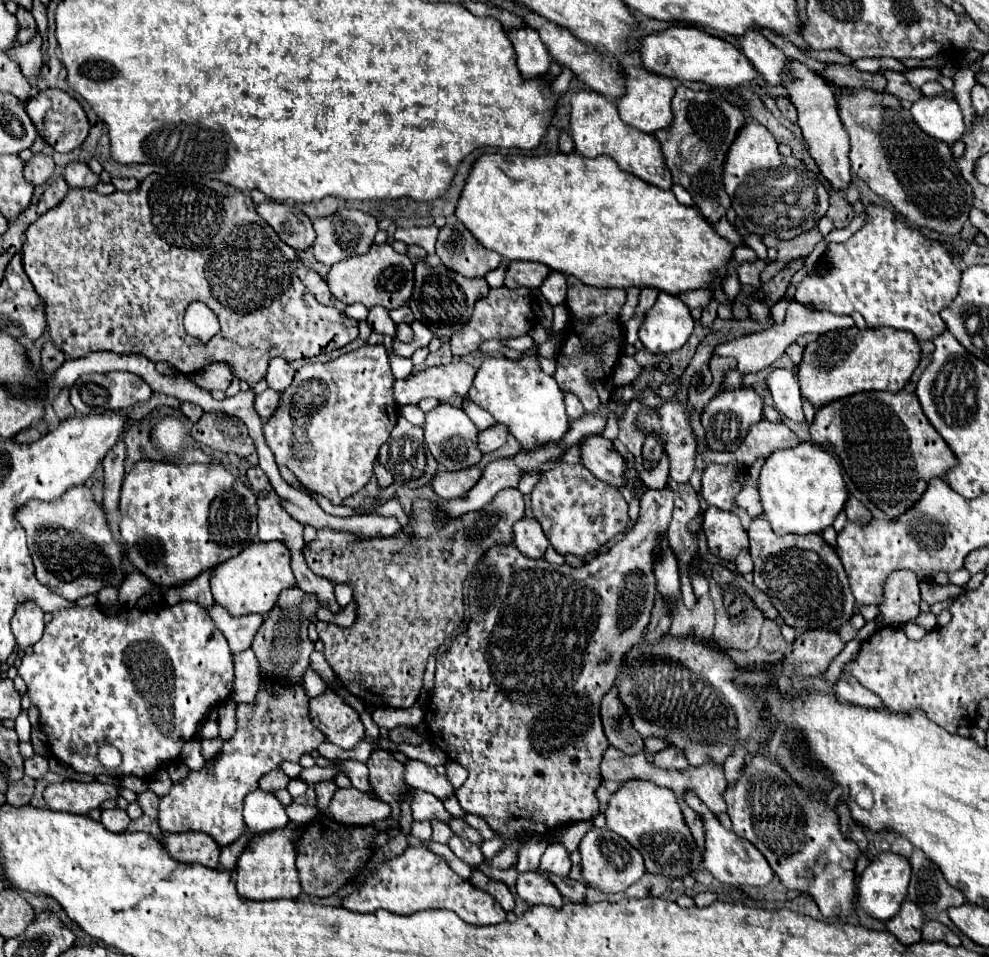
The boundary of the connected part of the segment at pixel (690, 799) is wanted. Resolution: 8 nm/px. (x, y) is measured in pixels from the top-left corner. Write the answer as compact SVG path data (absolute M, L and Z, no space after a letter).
M686 795L684 801L698 811L704 817L704 829L706 829L706 849L704 849L704 867L724 885L732 885L732 887L740 887L740 885L754 885L754 887L764 887L772 881L774 871L772 867L768 867L768 861L764 859L764 855L752 845L748 843L748 839L742 839L738 835L734 835L734 831L728 831L720 825L720 821L716 819L716 815L712 815L712 811L708 811L708 807L704 807L704 803L700 803L700 799L696 799L694 795Z

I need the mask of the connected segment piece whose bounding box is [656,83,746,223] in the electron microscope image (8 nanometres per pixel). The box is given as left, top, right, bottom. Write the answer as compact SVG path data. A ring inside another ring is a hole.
M688 83L678 85L672 99L672 111L674 123L668 129L656 133L656 139L660 141L666 157L666 165L672 171L674 183L692 193L694 205L700 209L700 213L712 223L718 223L722 217L726 217L732 205L724 189L722 165L740 127L744 127L746 123L746 113L740 107L728 103L720 89L706 85L690 87ZM694 147L698 147L696 153Z

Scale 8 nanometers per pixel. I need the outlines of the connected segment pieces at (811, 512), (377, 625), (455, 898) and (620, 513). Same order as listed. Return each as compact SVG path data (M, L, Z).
M800 443L794 449L776 451L760 471L760 499L764 517L772 523L776 535L822 533L844 509L848 489L838 461L814 443Z
M502 489L490 503L478 509L478 519L476 513L466 513L458 519L448 519L444 527L436 527L432 523L434 509L434 501L414 501L414 515L410 521L416 539L408 539L404 533L398 533L390 539L372 539L372 549L366 549L352 533L318 529L318 537L304 549L306 563L316 571L316 575L324 575L332 583L352 585L354 589L354 601L358 605L356 623L352 627L338 627L334 623L318 621L316 631L324 643L324 657L342 687L374 707L412 707L416 703L418 693L422 691L422 675L428 655L438 649L464 619L462 585L470 569L478 563L484 551L488 551L488 547L496 543L512 543L512 525L524 517L524 495L518 489Z
M406 847L400 855L378 863L372 869L372 875L358 879L358 883L358 889L342 899L344 909L358 913L386 909L396 915L412 915L424 909L450 909L472 925L502 923L506 919L506 911L494 901L494 897L474 887L468 879L458 877L442 857L430 853L424 847Z
M558 463L552 471L542 473L542 481L532 491L532 513L540 521L546 537L550 539L552 547L564 555L572 553L584 557L588 553L596 553L604 543L622 535L628 529L628 505L616 487L608 487L604 481L598 481L584 465L568 465Z

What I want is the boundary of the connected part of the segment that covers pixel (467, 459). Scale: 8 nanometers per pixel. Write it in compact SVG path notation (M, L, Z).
M442 403L436 409L432 409L430 413L426 413L424 437L426 437L428 449L434 455L434 459L438 461L438 465L442 465L448 471L460 471L460 469L466 469L466 467L472 467L472 465L480 463L482 453L476 445L478 429L460 407Z

